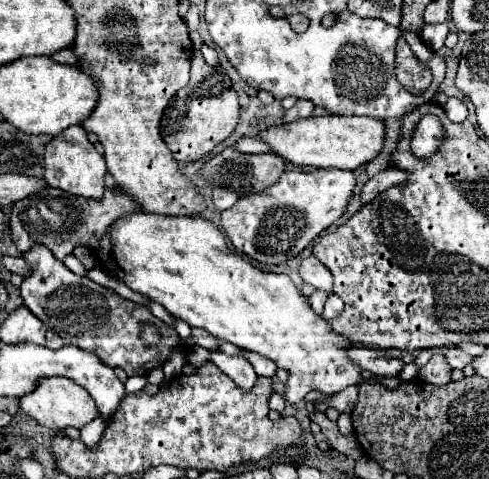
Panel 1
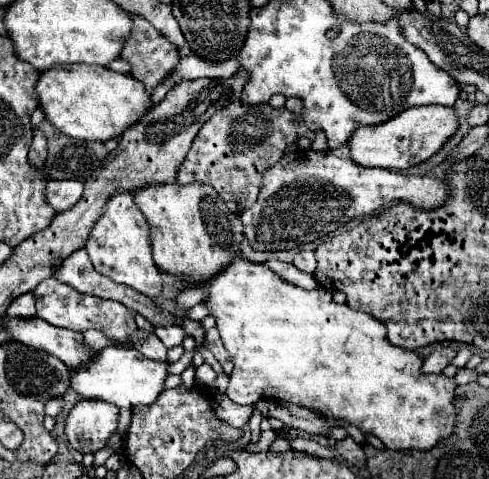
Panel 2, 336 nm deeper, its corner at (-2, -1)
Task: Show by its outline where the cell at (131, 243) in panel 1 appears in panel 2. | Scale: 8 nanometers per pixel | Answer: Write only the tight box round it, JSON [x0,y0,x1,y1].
[200,258,458,452]

